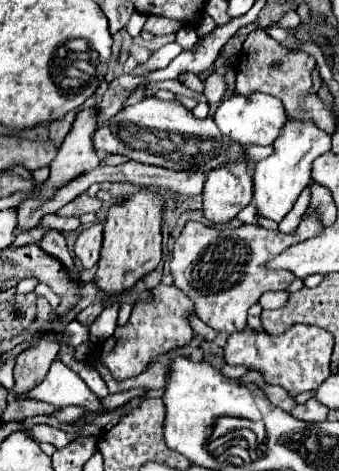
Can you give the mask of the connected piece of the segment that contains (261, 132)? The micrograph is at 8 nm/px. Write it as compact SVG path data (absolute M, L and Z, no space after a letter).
M235 93L219 105L213 119L223 135L227 135L233 141L239 141L243 145L249 145L249 143L273 145L283 123L287 121L285 111L283 111L283 103L271 95L265 95L265 93L251 93L251 95L237 95Z

